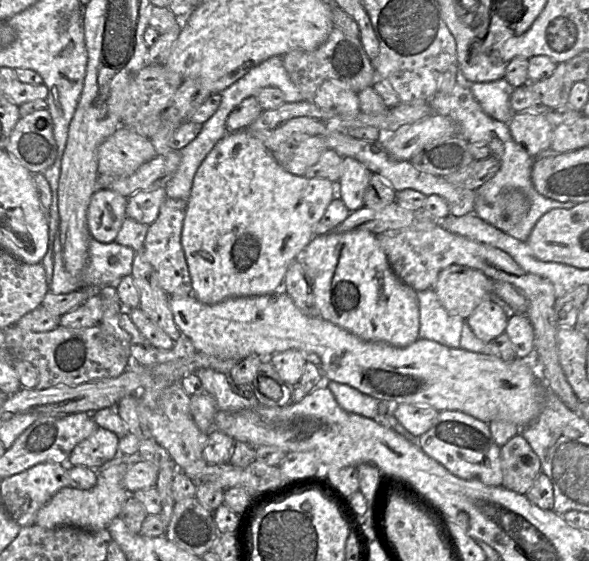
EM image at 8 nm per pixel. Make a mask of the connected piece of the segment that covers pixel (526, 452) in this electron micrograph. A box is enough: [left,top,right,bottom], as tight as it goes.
[501,434,541,495]

